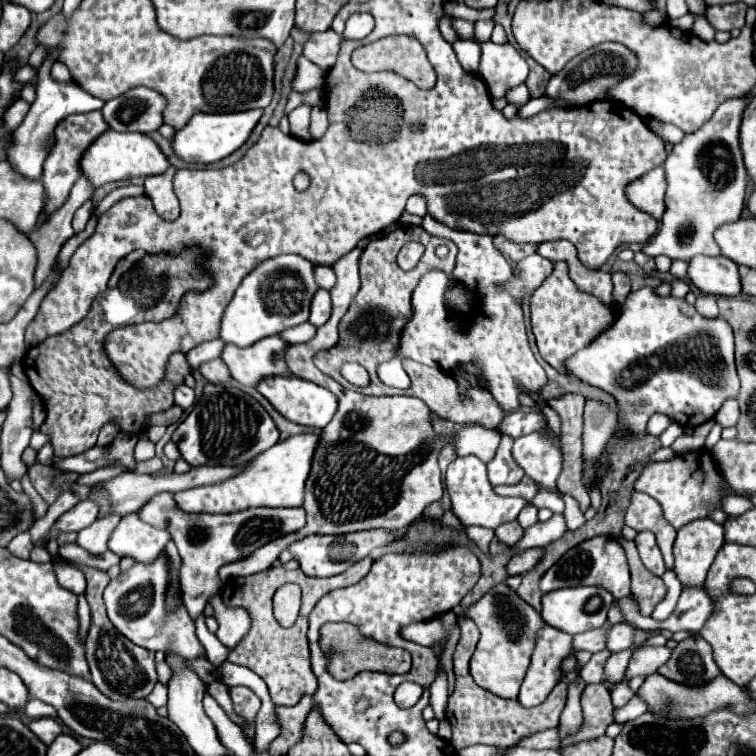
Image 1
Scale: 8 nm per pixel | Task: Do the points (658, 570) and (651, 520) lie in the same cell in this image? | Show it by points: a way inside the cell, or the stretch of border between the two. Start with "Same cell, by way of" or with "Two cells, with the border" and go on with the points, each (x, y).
Two cells, with the border (637, 532), (651, 531), (656, 536), (656, 543), (658, 544), (660, 551), (662, 552), (662, 557), (667, 570)

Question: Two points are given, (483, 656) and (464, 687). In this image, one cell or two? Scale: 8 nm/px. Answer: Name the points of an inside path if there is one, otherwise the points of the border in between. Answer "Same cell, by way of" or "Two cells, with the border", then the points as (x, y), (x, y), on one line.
Two cells, with the border (470, 619), (478, 626), (481, 633), (478, 646), (469, 664), (470, 673), (480, 687), (504, 699)

